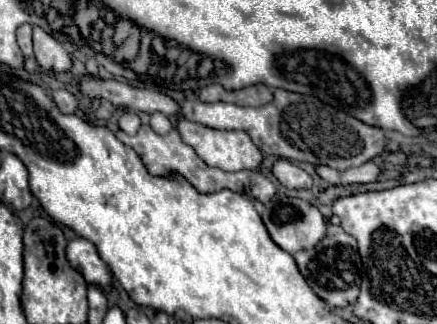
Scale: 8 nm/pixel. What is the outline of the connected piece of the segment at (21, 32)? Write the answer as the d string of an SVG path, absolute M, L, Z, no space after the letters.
M28 23L20 25L16 31L16 37L18 37L18 45L20 45L24 57L30 57L32 55L32 27Z

